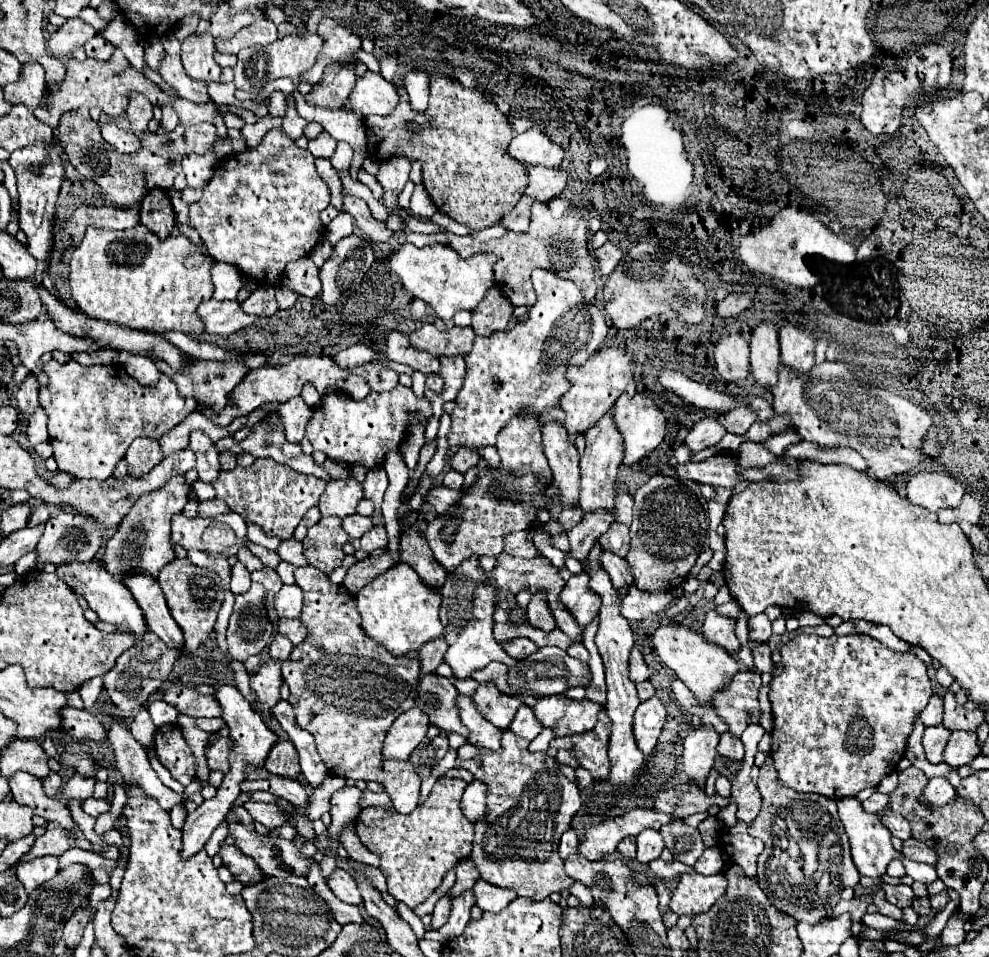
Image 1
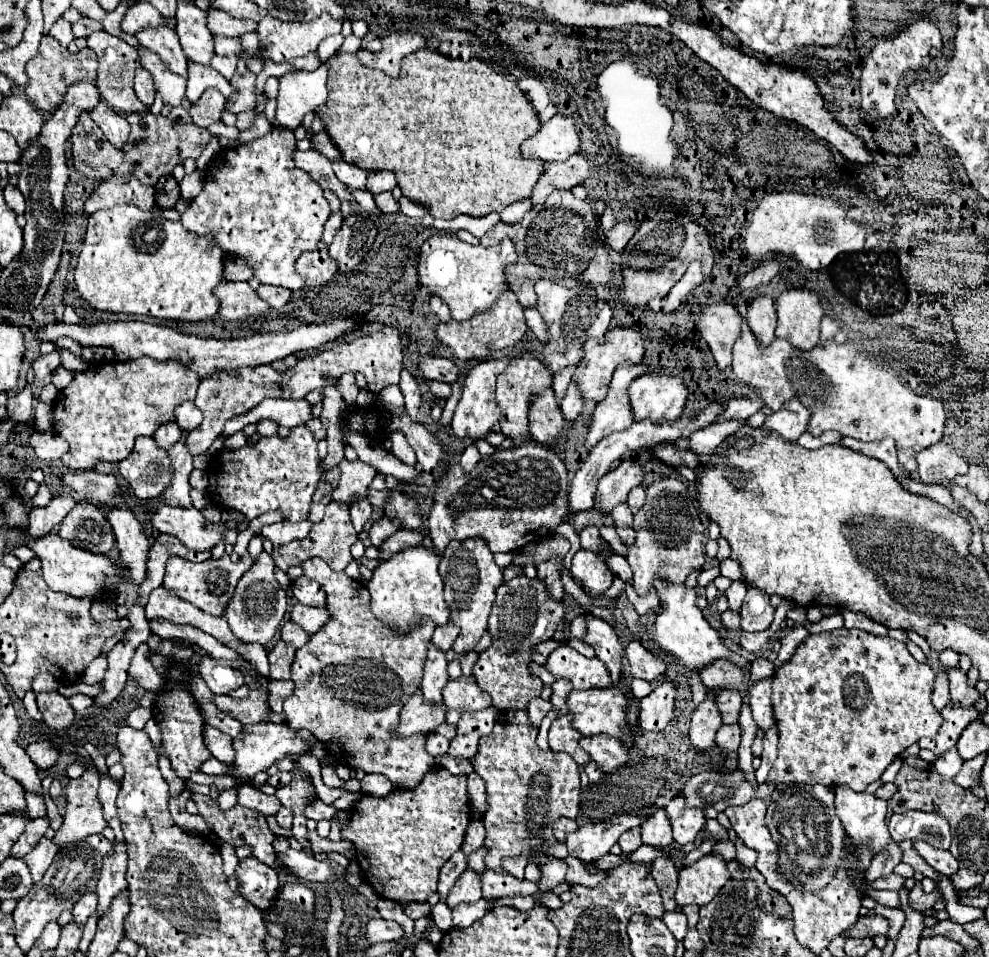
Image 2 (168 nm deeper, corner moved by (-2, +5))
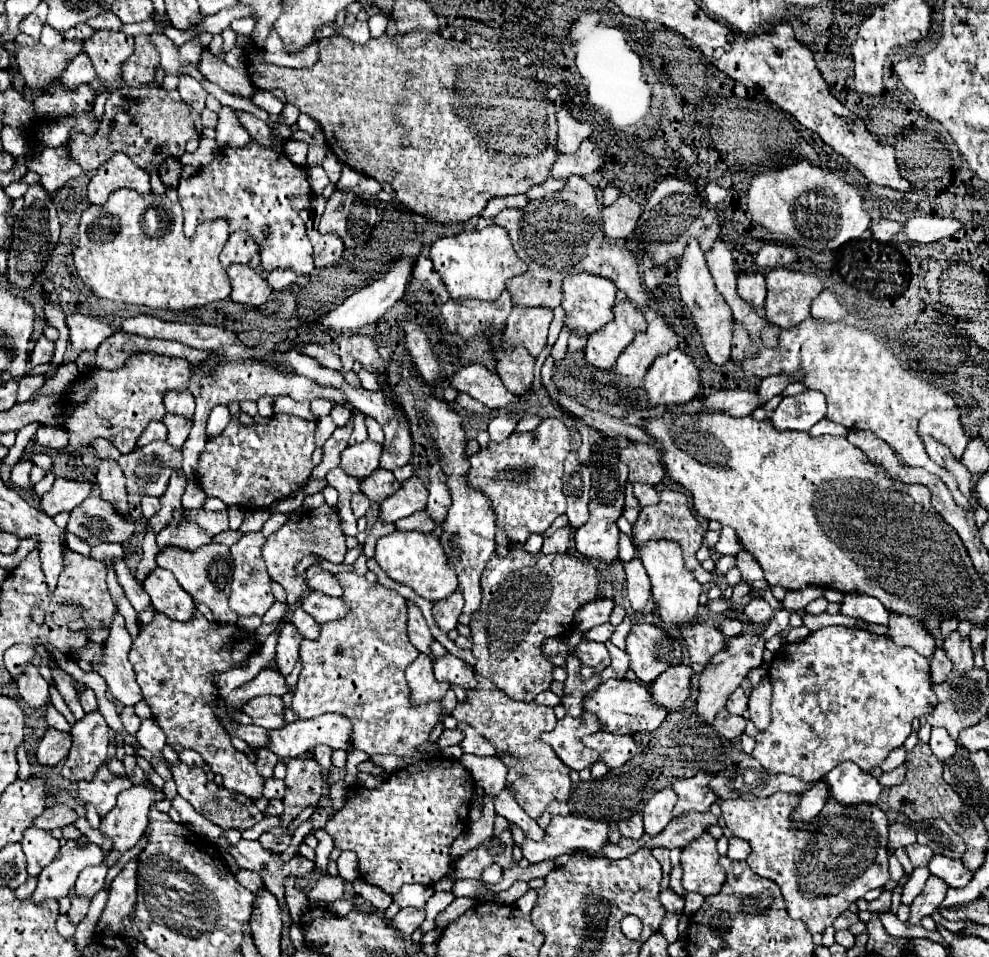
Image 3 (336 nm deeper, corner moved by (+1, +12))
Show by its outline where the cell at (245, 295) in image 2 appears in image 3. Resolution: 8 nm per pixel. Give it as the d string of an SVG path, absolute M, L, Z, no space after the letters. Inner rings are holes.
M233 264L227 268L227 278L231 282L231 300L239 304L261 306L269 300L271 288L265 284L265 278L251 270L249 266Z

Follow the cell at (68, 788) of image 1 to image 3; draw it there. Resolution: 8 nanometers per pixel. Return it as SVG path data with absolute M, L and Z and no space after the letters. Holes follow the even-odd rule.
M103 764L93 780L81 780L77 782L77 798L83 802L83 804L93 804L99 812L99 816L105 816L115 800L117 800L117 794L125 788L131 788L131 780L127 776L115 776L109 772L109 768Z

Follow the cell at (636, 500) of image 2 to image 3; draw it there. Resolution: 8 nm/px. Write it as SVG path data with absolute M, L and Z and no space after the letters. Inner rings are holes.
M633 484L633 492L635 492L635 498L639 500L639 506L645 508L645 506L651 506L651 504L657 504L659 502L659 496L657 496L657 490L649 484Z

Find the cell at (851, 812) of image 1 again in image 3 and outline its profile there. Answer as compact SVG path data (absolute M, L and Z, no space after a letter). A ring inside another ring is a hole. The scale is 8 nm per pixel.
M839 764L833 768L825 782L831 786L831 794L841 804L877 804L881 784L871 774L861 772L855 764Z

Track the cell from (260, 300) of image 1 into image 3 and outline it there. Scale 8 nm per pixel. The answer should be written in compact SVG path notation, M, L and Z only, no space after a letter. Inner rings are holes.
M277 270L277 272L269 272L267 274L267 282L269 286L279 292L279 290L285 290L289 284L293 284L293 280L297 278L295 272L289 272L289 270Z

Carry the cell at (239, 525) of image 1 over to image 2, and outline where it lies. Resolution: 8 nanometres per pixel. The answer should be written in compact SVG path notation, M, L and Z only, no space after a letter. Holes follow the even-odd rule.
M162 505L154 511L150 523L160 533L176 535L186 547L204 551L212 549L218 541L222 541L222 533L226 525L212 525L208 523L198 509L180 509L180 507L168 507Z

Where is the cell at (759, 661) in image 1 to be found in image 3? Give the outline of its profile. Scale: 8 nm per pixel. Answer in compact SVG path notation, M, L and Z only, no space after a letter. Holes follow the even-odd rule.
M725 618L725 620L721 622L719 630L721 630L725 636L733 638L733 636L739 636L739 634L745 632L745 624L739 622L739 620L733 620L733 618Z

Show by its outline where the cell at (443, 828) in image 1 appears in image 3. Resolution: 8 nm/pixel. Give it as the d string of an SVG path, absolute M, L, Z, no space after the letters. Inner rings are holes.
M425 758L419 764L393 772L381 786L369 790L355 784L347 792L345 806L327 822L325 830L335 840L337 850L351 850L359 858L359 874L365 882L379 886L387 894L397 894L403 884L433 884L447 876L449 844L469 824L469 802L473 800L475 782L459 760Z

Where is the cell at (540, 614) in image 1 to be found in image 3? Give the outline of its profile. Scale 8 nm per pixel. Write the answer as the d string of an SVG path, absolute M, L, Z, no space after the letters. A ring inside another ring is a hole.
M559 528L555 534L551 534L545 542L541 552L543 554L565 554L569 548L569 530L567 528Z

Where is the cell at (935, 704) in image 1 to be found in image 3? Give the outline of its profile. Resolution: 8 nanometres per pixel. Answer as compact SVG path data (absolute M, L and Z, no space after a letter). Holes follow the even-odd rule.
M939 648L933 652L931 656L931 676L935 684L941 684L943 680L947 680L947 674L951 672L951 660L945 656L945 650Z

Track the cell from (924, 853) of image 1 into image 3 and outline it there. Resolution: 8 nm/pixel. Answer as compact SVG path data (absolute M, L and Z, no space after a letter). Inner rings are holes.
M935 854L929 862L929 870L933 876L939 876L941 880L945 880L949 886L953 888L963 888L967 886L967 882L973 878L971 874L965 872L963 862L955 860L955 858L947 858L943 854Z

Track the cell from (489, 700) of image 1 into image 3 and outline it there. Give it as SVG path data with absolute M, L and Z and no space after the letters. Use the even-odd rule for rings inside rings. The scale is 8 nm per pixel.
M517 546L505 556L495 556L481 576L483 602L471 620L471 652L477 660L473 666L475 674L495 682L509 698L531 702L553 682L553 664L541 654L541 642L549 636L571 632L575 610L599 596L597 584L597 570L589 562L569 554L529 554Z

